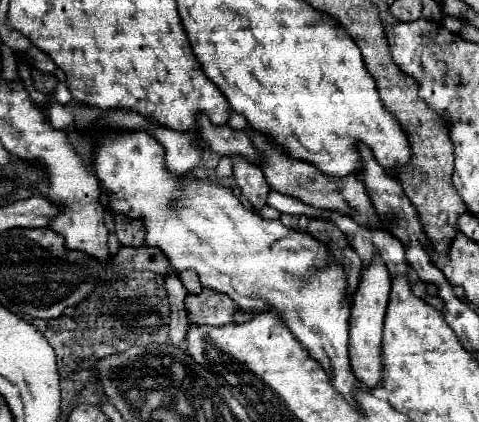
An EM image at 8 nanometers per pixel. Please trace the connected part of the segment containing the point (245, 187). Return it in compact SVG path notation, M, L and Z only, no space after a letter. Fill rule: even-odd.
M233 158L233 176L243 196L251 202L253 210L261 210L265 206L265 198L269 194L269 184L259 166L249 164L243 158Z

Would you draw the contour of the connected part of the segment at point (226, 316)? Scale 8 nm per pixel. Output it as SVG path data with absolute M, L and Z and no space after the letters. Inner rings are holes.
M203 288L199 296L187 296L185 298L185 310L189 324L207 324L207 326L225 326L231 322L235 314L235 304L233 300L223 300L219 292L215 292L215 300L209 298L209 288Z

